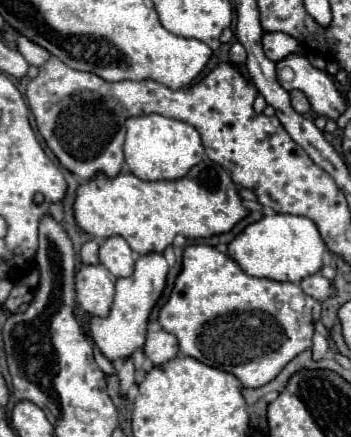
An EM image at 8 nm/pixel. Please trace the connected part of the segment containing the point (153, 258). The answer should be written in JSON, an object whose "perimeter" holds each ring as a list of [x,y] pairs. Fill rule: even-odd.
{"perimeter":[[[151,252],[145,256],[139,256],[133,276],[117,280],[115,298],[113,298],[109,316],[87,316],[91,336],[107,360],[111,360],[111,362],[127,360],[129,356],[133,356],[133,352],[137,348],[143,348],[149,314],[165,290],[167,272],[169,272],[169,266],[167,266],[163,254]]]}

